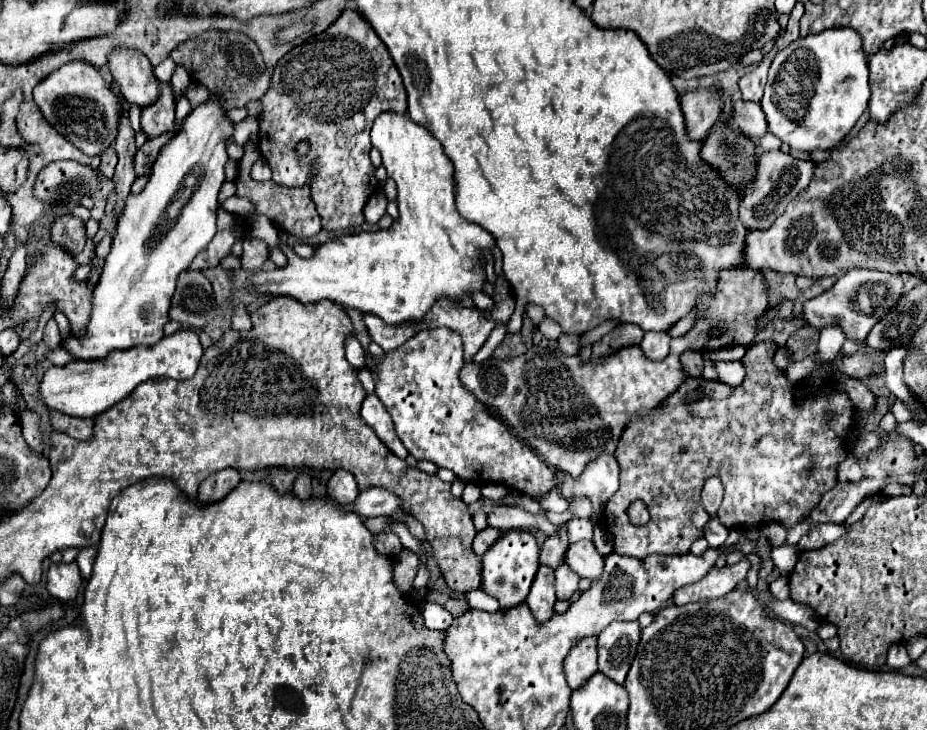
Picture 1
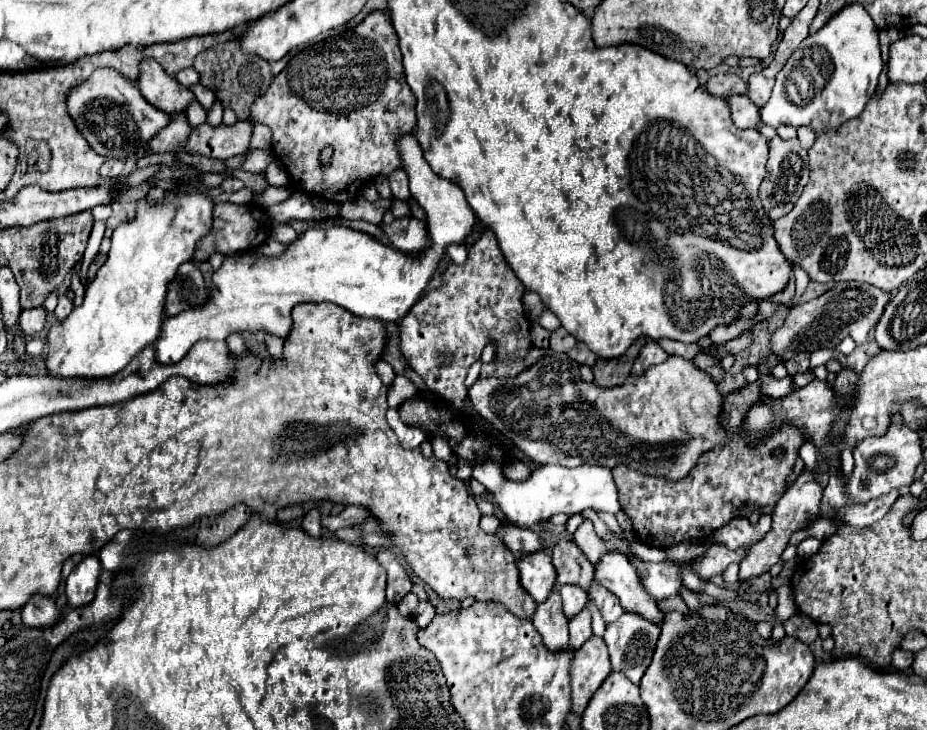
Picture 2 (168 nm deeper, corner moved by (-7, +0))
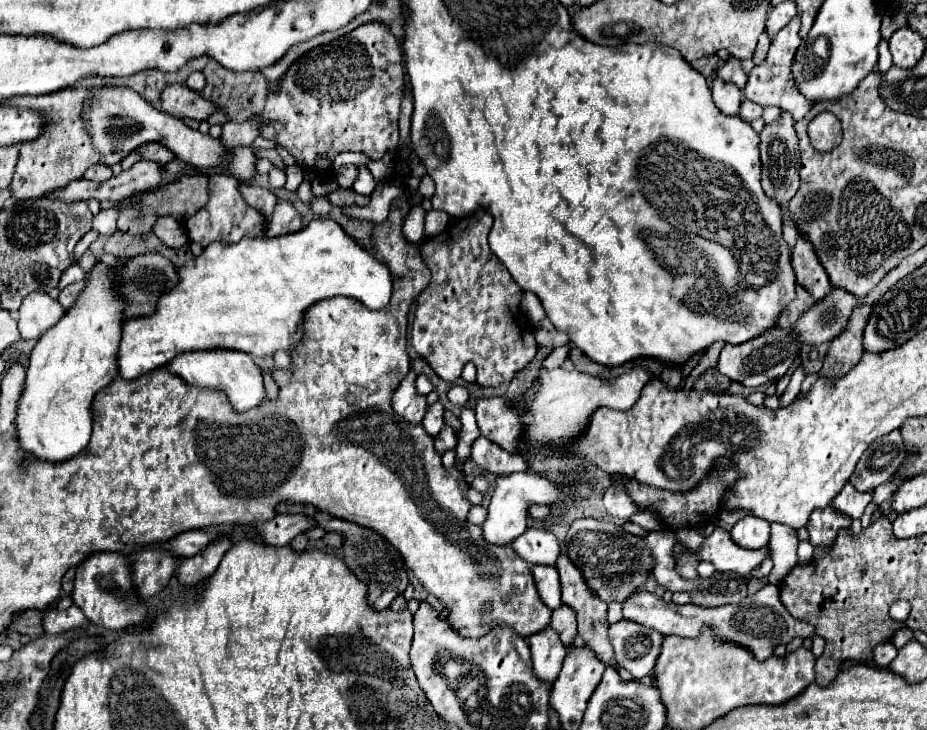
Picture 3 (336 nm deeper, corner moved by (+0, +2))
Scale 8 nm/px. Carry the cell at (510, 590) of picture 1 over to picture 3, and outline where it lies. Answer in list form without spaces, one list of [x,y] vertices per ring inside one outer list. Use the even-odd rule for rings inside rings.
[[[535,565],[533,577],[535,577],[535,585],[537,585],[537,591],[539,591],[543,603],[549,609],[559,609],[559,605],[563,601],[561,601],[561,585],[559,585],[557,569],[549,567],[549,565]]]

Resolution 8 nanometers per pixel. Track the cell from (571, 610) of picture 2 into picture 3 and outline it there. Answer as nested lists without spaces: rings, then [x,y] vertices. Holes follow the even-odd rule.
[[[561,605],[559,609],[553,611],[553,619],[551,619],[551,627],[559,633],[563,645],[569,649],[575,635],[577,635],[577,619],[575,619],[575,613],[567,607],[567,605]]]

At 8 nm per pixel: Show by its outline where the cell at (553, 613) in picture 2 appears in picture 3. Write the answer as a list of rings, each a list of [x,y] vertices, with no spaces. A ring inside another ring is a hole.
[[[547,627],[541,633],[531,635],[527,641],[533,659],[533,673],[537,675],[539,681],[553,685],[567,655],[567,649],[559,641],[559,633]]]

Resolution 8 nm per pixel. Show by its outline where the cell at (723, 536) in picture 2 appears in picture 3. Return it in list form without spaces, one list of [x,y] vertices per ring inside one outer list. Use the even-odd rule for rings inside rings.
[[[747,515],[735,523],[735,527],[731,529],[731,537],[745,549],[761,549],[767,547],[771,539],[771,525],[759,517]]]

